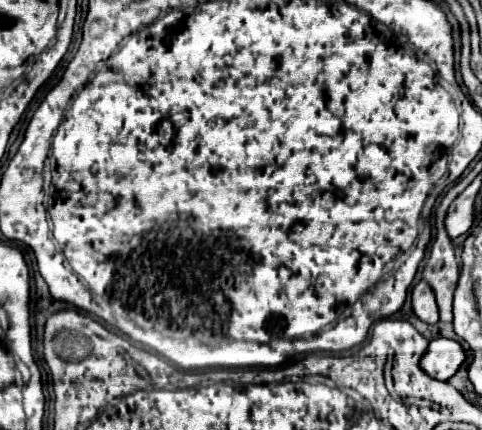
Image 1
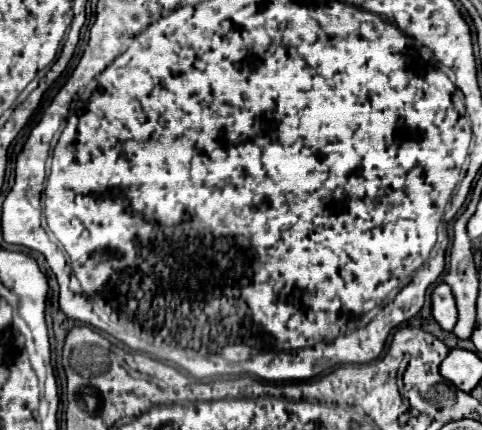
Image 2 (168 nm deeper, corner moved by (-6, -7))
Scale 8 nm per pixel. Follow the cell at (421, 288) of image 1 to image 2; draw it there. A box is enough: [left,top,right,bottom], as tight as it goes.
[432,284,456,330]

